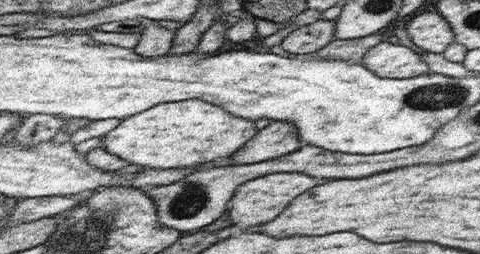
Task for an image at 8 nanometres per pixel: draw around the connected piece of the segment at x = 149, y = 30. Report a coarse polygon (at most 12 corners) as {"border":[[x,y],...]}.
{"border":[[139,17],[143,24],[135,53],[141,56],[167,55],[175,32],[153,19]]}

